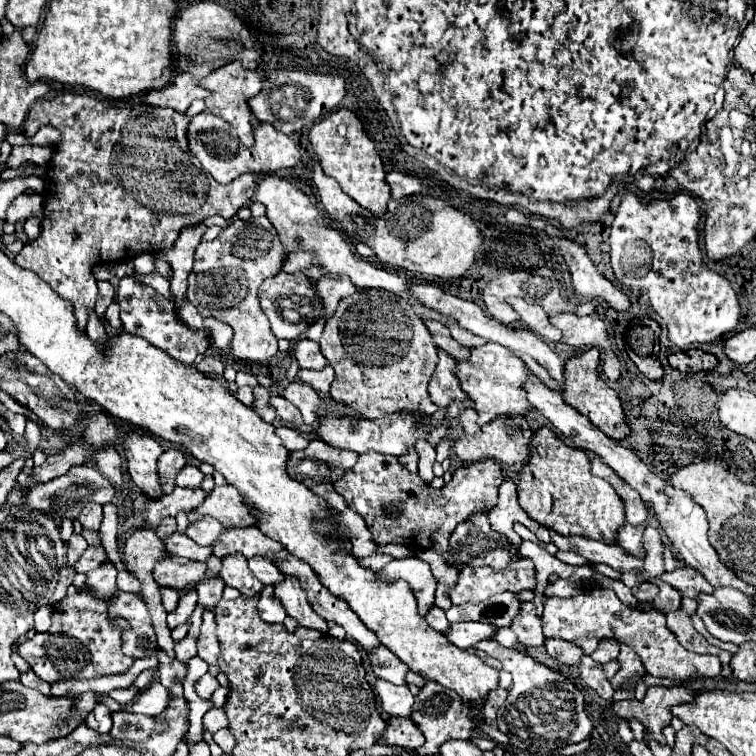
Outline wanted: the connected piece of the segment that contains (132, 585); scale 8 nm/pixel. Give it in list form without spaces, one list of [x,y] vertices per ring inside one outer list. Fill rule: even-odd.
[[[121,571],[117,575],[117,587],[121,591],[133,591],[133,593],[137,593],[141,589],[141,581],[137,579],[137,575],[133,575],[129,571]]]

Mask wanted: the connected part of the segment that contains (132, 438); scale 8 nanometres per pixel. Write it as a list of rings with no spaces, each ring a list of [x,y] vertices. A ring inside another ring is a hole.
[[[127,435],[123,441],[125,457],[127,457],[127,471],[133,479],[133,483],[149,497],[149,499],[161,499],[163,489],[159,485],[159,473],[157,473],[157,461],[163,453],[161,445],[151,437],[141,435]]]

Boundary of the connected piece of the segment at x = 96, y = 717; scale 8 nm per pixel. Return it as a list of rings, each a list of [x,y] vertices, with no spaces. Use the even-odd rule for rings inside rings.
[[[97,705],[85,719],[85,723],[95,729],[97,733],[109,733],[113,719],[111,719],[111,711],[105,705]]]

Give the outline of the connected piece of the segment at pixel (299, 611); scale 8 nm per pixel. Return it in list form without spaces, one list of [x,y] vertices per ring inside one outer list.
[[[285,577],[283,581],[279,581],[279,585],[275,585],[275,593],[279,597],[279,601],[283,603],[283,607],[287,609],[287,613],[299,621],[299,625],[309,627],[309,629],[319,629],[319,631],[329,631],[327,621],[323,617],[319,617],[315,613],[315,609],[311,609],[311,603],[307,601],[307,593],[303,593],[303,587],[299,585],[299,581],[295,581],[295,577]]]

